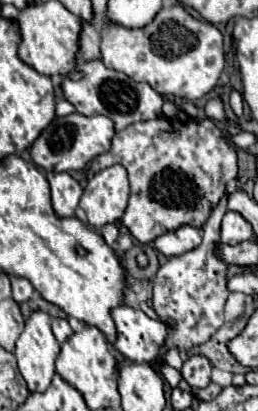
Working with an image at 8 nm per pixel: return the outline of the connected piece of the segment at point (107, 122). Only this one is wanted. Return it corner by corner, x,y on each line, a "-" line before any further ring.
71,113
67,117
55,117
53,123
37,137
37,143
33,143
29,153
45,171
81,171
91,159
109,151
113,135
115,127
109,117
85,117
81,113

